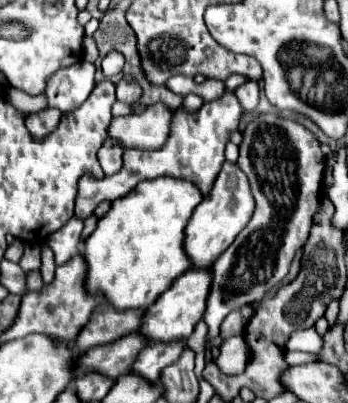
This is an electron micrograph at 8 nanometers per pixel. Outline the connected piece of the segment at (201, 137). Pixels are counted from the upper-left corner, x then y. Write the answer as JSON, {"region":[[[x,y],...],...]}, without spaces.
{"region":[[[226,91],[222,97],[204,103],[198,111],[186,111],[186,109],[176,111],[172,121],[172,135],[160,151],[124,149],[124,165],[118,173],[104,177],[100,181],[88,175],[80,179],[80,191],[74,207],[75,216],[84,220],[92,215],[92,211],[100,205],[100,201],[116,201],[120,197],[126,197],[140,181],[156,179],[160,175],[192,181],[194,185],[200,187],[204,195],[208,195],[224,163],[224,147],[228,143],[228,137],[232,131],[238,129],[242,113],[244,109],[232,91]]]}

